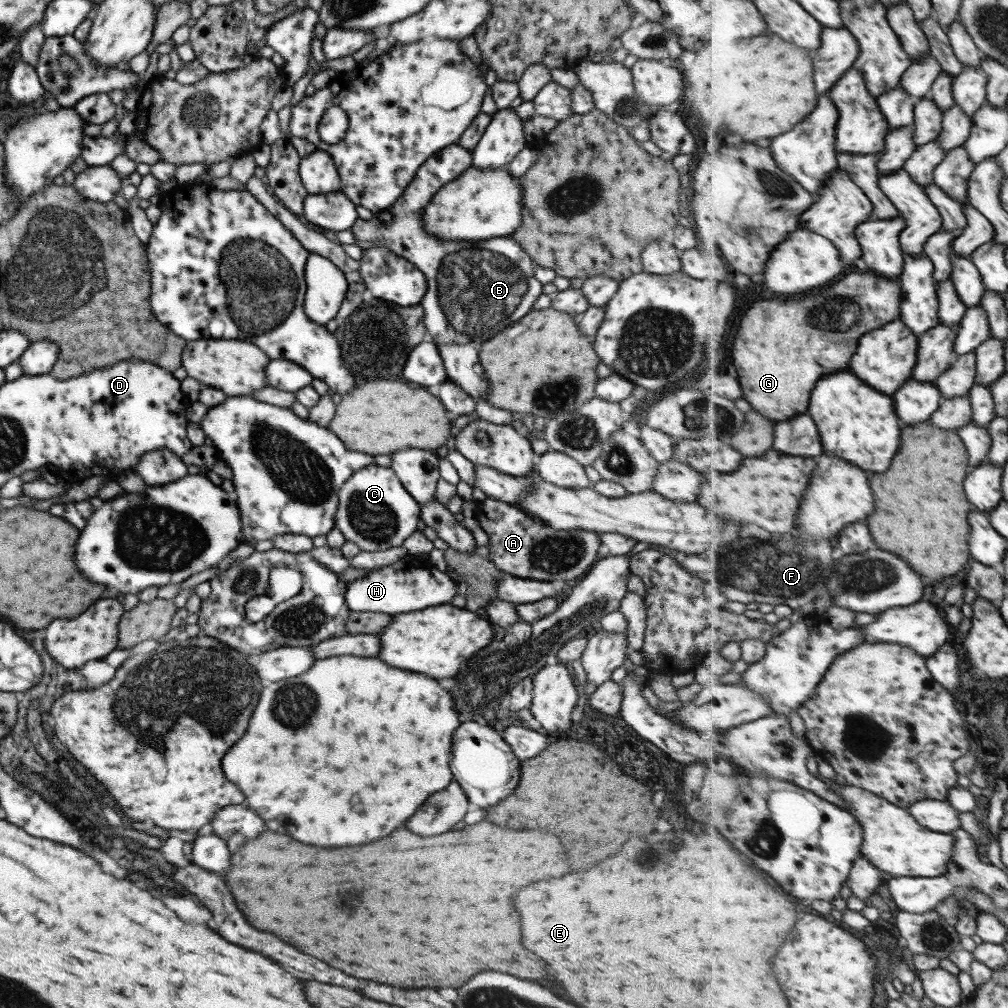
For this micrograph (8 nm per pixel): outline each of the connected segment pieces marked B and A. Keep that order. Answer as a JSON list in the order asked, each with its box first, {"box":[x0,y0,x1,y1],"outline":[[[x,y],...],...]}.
[{"box":[351,142,542,342],"outline":[[[456,142],[449,147],[441,148],[435,155],[427,157],[421,166],[417,167],[413,180],[405,187],[399,198],[391,208],[381,209],[371,214],[368,220],[362,217],[351,226],[351,233],[355,236],[355,245],[366,252],[371,246],[379,244],[395,255],[403,257],[413,264],[425,278],[425,294],[419,301],[423,311],[423,325],[427,338],[433,342],[483,342],[487,340],[493,330],[501,330],[511,322],[519,320],[523,314],[529,312],[531,305],[542,294],[542,285],[533,277],[535,264],[523,251],[517,242],[508,237],[493,238],[487,241],[467,243],[464,241],[439,241],[428,236],[422,230],[420,212],[433,197],[435,192],[447,182],[457,178],[471,164],[471,150],[461,148]]]},{"box":[472,498,599,582],"outline":[[[485,498],[478,502],[472,519],[487,534],[487,559],[495,568],[515,577],[551,582],[573,580],[592,565],[599,536],[587,530],[553,530],[514,505]]]}]

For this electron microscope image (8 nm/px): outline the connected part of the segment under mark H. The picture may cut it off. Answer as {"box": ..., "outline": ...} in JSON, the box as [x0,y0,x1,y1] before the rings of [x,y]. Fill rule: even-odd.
{"box":[345,564,457,614],"outline":[[[397,564],[369,569],[365,573],[347,582],[345,589],[345,604],[353,612],[383,612],[383,614],[399,614],[421,610],[427,606],[450,603],[457,593],[457,582],[451,579],[445,571],[439,571],[431,566],[428,569],[408,566],[399,570]]]}

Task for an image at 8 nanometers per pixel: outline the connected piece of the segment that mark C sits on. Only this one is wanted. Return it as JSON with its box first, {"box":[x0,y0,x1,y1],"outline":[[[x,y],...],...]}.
{"box":[335,464,419,552],"outline":[[[368,464],[355,471],[337,492],[335,524],[343,538],[357,544],[361,551],[381,552],[402,546],[419,522],[419,503],[409,495],[389,467]]]}

